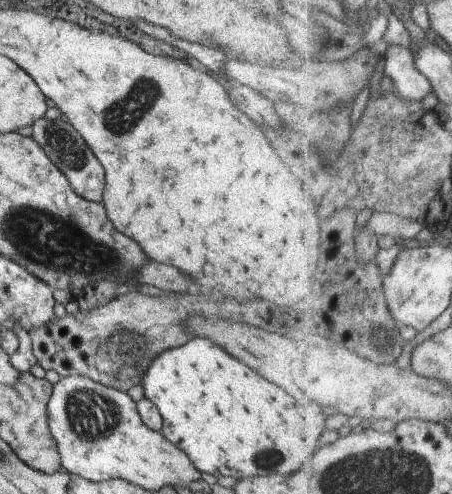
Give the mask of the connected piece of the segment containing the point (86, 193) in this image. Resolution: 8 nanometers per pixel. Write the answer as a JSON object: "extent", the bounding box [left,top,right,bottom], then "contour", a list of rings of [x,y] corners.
{"extent":[30,118,104,203],"contour":[[[38,118],[30,124],[30,127],[32,129],[30,138],[34,140],[35,144],[38,144],[38,148],[42,148],[42,152],[46,154],[46,158],[54,164],[55,168],[62,172],[62,176],[70,184],[72,192],[88,202],[101,203],[102,188],[104,188],[102,166],[98,164],[98,160],[86,147],[84,140],[78,135],[74,126],[59,119],[51,121]]]}

